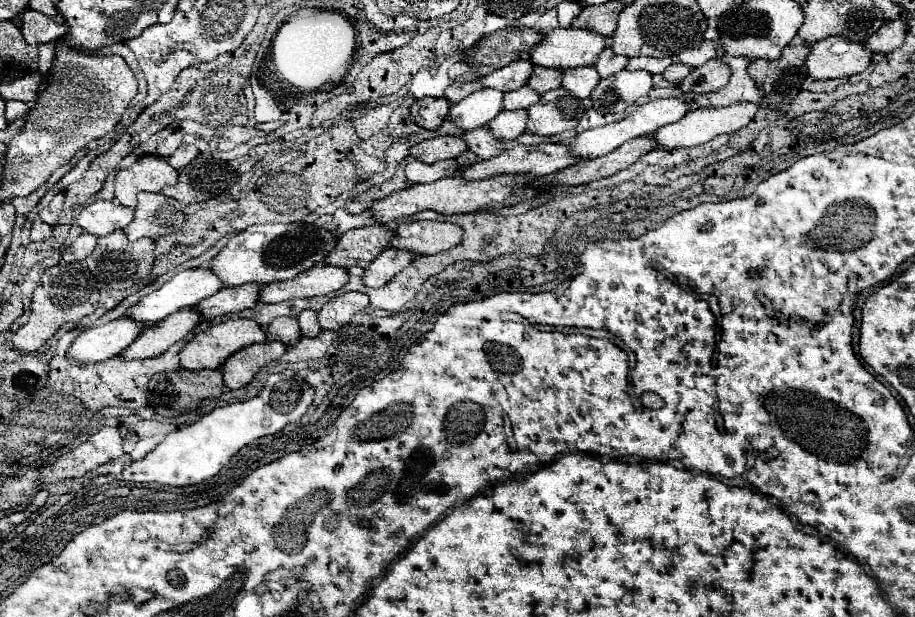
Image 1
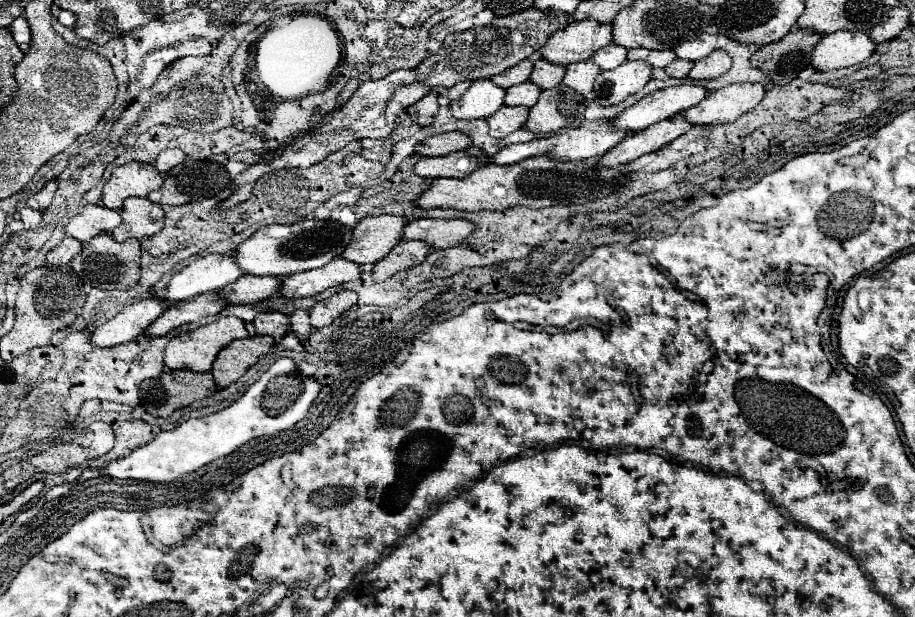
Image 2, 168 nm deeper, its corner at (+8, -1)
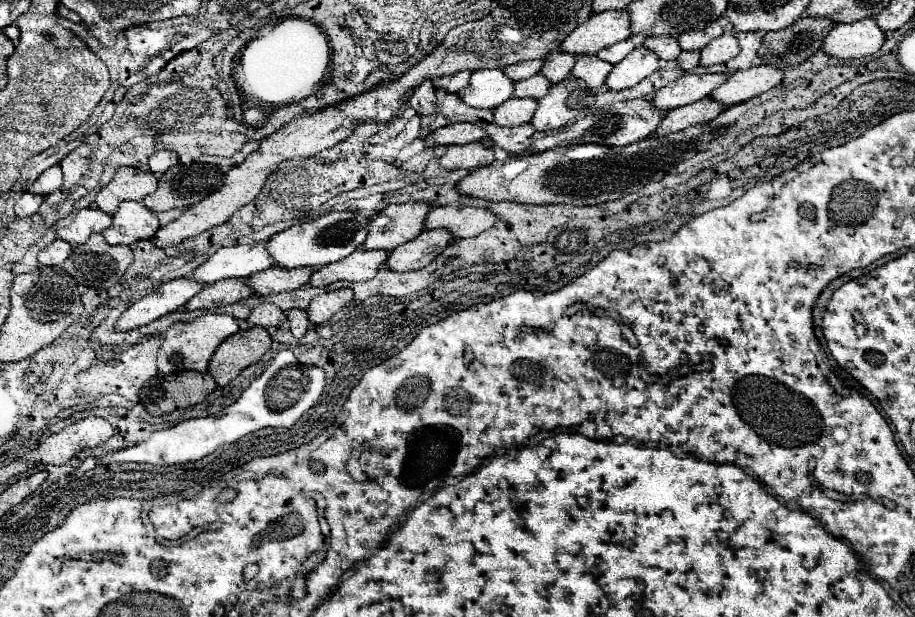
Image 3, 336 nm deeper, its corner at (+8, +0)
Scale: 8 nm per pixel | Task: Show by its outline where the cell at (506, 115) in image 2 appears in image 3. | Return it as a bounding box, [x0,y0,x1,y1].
[494,99,536,127]

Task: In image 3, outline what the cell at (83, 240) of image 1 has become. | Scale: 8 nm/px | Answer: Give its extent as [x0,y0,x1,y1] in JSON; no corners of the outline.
[38,239,72,267]

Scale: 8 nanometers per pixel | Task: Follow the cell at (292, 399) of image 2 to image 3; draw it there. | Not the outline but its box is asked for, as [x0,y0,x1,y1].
[102,351,324,467]

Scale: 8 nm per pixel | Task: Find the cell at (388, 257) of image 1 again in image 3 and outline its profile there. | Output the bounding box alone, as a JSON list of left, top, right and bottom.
[386,229,452,271]

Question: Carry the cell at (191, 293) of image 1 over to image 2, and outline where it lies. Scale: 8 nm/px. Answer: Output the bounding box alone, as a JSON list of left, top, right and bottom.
[164,254,240,304]

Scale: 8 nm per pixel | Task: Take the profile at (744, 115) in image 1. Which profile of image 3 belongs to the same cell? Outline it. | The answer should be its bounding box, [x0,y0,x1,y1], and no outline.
[710,65,782,107]

